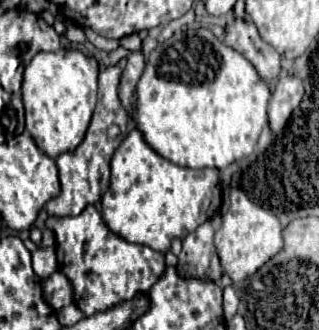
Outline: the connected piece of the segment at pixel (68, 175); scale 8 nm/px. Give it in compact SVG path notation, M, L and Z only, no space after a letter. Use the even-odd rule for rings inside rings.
M125 61L117 63L115 67L101 71L101 75L99 75L99 101L97 101L97 107L93 111L93 119L91 119L91 125L87 129L83 143L75 151L63 153L57 157L61 193L45 205L45 211L49 215L75 217L87 205L95 205L105 195L105 191L109 189L111 157L117 151L117 147L121 145L121 141L125 139L127 121L129 121L129 113L125 111L125 107L121 105L121 101L117 97L117 85L119 85L119 77L121 77L123 67L125 67ZM115 127L119 127L119 131L113 131Z

